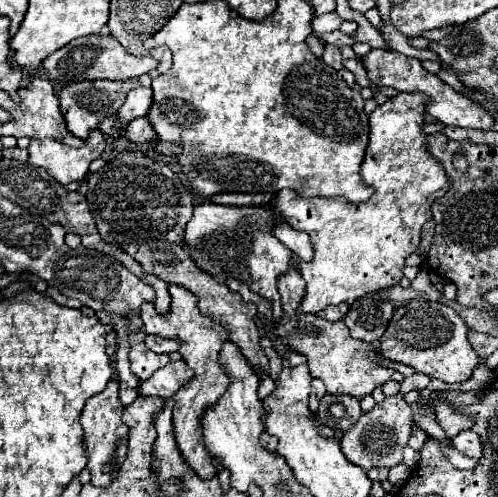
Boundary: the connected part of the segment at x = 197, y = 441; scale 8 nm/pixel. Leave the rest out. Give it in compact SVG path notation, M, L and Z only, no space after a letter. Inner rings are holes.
M169 285L169 293L171 293L171 313L161 317L155 311L155 305L147 303L143 305L140 311L140 317L143 321L144 331L146 334L161 335L161 337L181 337L181 347L179 347L179 355L183 357L183 361L187 363L187 367L193 369L195 377L193 381L187 381L187 385L183 385L183 389L175 391L175 397L171 397L175 401L173 405L173 431L175 431L175 443L179 447L179 453L183 455L185 463L201 477L201 479L211 479L215 477L217 469L213 467L213 457L209 455L209 451L205 449L203 437L201 437L201 415L203 411L213 405L219 395L227 389L229 379L223 373L217 357L219 357L219 349L221 345L229 339L227 331L211 321L209 317L203 317L197 309L197 297L193 293L189 293L187 289L179 287L179 285Z

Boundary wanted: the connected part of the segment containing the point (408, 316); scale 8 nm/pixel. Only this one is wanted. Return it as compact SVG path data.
M413 299L397 307L379 343L385 359L411 365L415 371L437 377L445 383L467 381L479 363L475 349L467 341L467 325L463 319L451 307L425 299Z

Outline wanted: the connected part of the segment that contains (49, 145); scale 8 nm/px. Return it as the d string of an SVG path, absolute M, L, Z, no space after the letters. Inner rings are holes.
M93 131L87 137L87 145L81 149L67 147L53 139L31 139L29 163L43 167L53 179L67 185L71 181L83 181L89 173L89 163L97 159L105 149L103 133Z

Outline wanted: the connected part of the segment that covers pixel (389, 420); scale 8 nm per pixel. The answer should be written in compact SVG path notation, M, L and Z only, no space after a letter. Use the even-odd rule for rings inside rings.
M401 393L385 397L383 403L375 405L371 413L361 415L361 419L341 437L341 451L343 455L357 467L369 471L371 467L393 467L401 457L401 449L407 445L411 435L411 409L405 403Z

